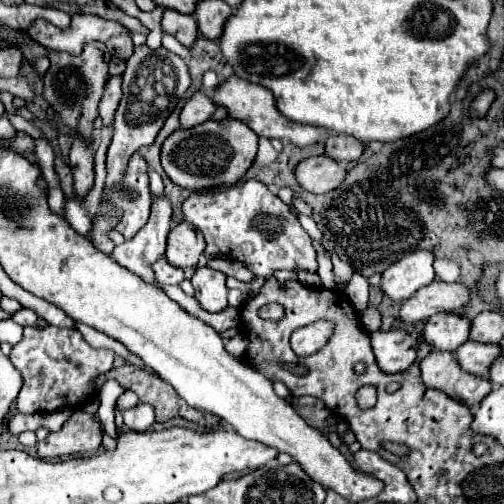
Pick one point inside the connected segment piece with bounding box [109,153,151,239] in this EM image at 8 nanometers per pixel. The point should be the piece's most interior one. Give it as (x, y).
(132, 196)

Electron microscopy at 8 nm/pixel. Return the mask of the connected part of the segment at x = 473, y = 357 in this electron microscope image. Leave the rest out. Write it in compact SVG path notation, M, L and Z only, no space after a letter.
M465 341L461 347L455 351L455 359L459 367L467 373L473 373L477 377L487 377L489 365L499 357L501 349L491 343L475 343L475 341Z

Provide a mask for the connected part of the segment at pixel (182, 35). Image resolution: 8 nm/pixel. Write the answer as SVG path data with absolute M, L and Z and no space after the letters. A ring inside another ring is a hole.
M165 9L161 17L161 27L163 27L163 33L175 35L177 41L185 47L191 47L197 37L197 21L193 19L193 15L183 15L183 13Z

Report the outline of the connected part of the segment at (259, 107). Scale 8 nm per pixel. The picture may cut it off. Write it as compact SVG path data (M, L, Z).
M229 77L225 79L221 85L215 87L213 95L211 95L213 103L217 103L219 107L223 107L227 111L227 117L231 119L239 119L243 123L247 123L259 137L267 137L267 139L289 139L293 145L297 147L307 147L311 143L317 143L319 137L325 133L325 129L321 127L311 127L311 125L301 125L301 123L295 123L295 121L289 121L287 117L283 117L277 107L275 107L275 99L273 99L273 93L267 91L265 87L259 87L259 85L253 85L245 79L239 79L239 77Z

